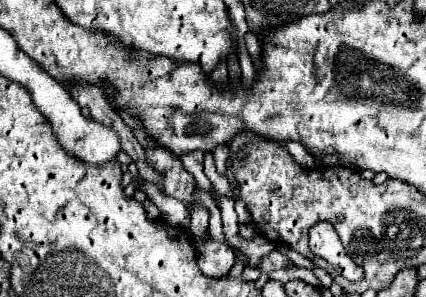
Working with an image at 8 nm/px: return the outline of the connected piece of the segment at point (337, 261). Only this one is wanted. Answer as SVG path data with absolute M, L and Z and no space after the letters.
M317 222L317 226L309 230L309 250L315 256L325 258L347 280L361 278L361 268L353 266L353 260L345 254L341 240L329 222Z

